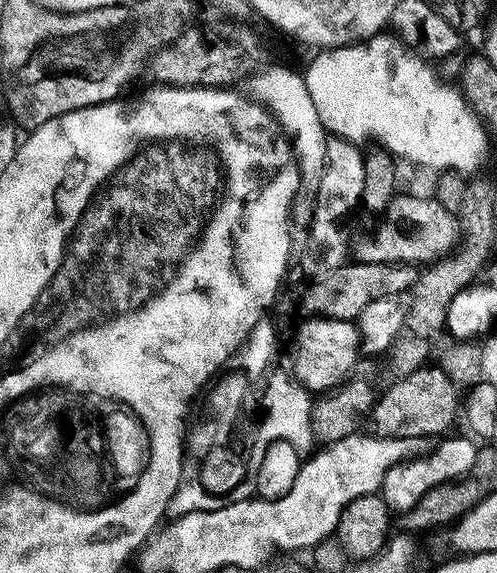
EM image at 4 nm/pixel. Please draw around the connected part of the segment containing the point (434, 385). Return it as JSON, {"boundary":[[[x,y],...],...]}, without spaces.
{"boundary":[[[445,367],[421,368],[416,374],[403,376],[384,396],[377,401],[372,415],[377,435],[383,438],[401,438],[413,440],[427,438],[426,436],[441,437],[457,420],[460,420],[460,396],[455,377],[448,374]]]}

